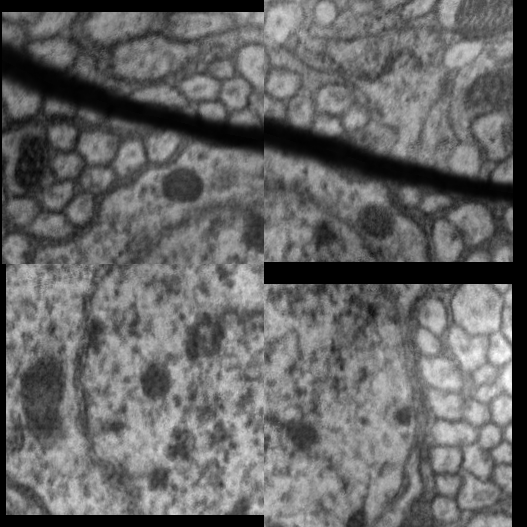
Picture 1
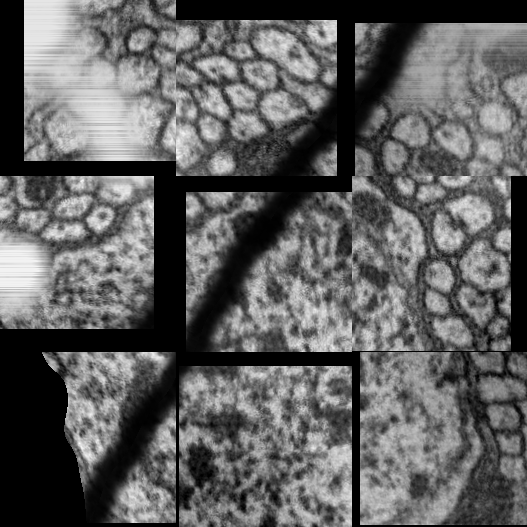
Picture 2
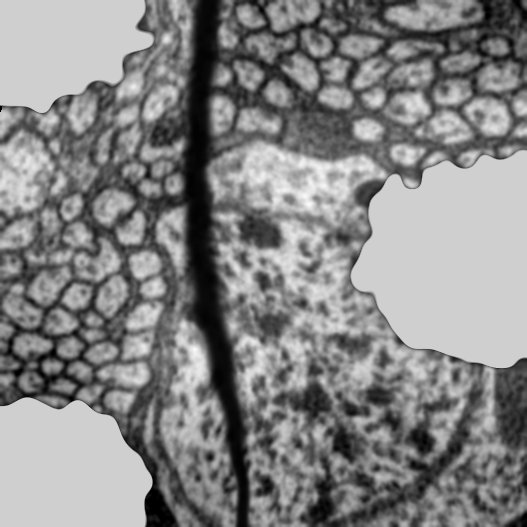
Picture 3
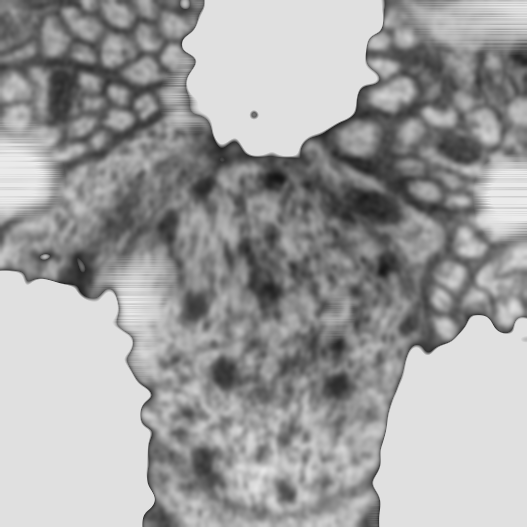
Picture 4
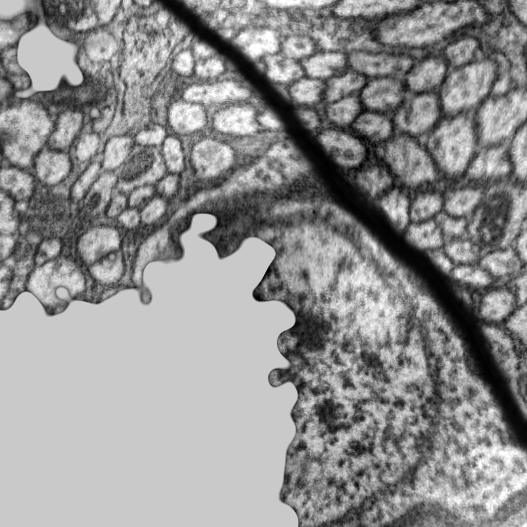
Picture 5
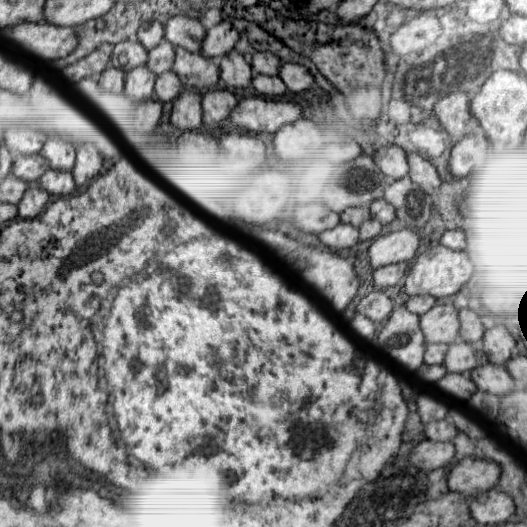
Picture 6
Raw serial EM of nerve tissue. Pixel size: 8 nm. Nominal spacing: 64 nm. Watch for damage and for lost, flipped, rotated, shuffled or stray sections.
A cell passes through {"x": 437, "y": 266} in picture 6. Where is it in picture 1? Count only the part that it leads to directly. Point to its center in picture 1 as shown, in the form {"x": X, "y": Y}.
{"x": 504, "y": 256}

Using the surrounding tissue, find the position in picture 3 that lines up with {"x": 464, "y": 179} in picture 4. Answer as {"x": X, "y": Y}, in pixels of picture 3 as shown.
{"x": 157, "y": 163}

